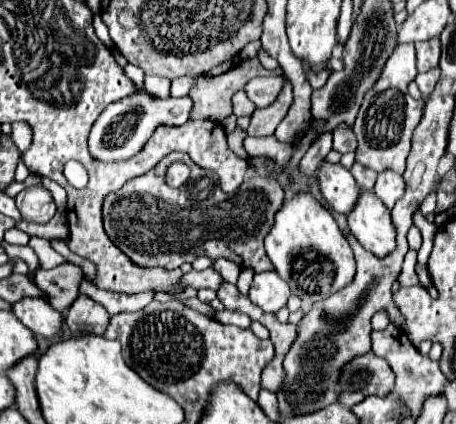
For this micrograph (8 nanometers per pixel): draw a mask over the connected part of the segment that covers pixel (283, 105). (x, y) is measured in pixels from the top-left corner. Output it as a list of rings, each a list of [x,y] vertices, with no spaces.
[[[287,79],[287,83],[283,85],[283,89],[281,89],[277,101],[273,101],[273,105],[253,111],[247,135],[251,135],[251,137],[269,137],[269,135],[273,135],[277,125],[281,123],[281,119],[287,115],[291,103],[293,103],[293,85]]]

